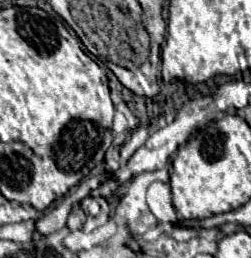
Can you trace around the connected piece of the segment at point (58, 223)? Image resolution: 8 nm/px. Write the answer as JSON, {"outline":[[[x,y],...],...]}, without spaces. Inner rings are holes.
{"outline":[[[99,176],[81,182],[81,184],[77,186],[77,190],[75,190],[71,196],[65,196],[63,202],[61,202],[57,208],[53,208],[51,212],[47,212],[45,216],[41,216],[41,218],[35,220],[35,230],[41,232],[41,234],[53,234],[53,232],[65,228],[67,214],[71,212],[71,208],[77,206],[77,202],[79,202],[85,194],[89,194],[97,184],[99,184]]]}

